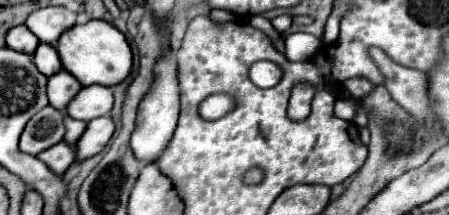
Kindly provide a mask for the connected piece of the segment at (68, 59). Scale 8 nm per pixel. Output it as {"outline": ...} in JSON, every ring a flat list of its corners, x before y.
{"outline":[[99,19,67,29,57,41,57,53,63,63,63,69,69,71,83,87,119,85,129,77,133,67,133,53,125,35,115,25]]}

